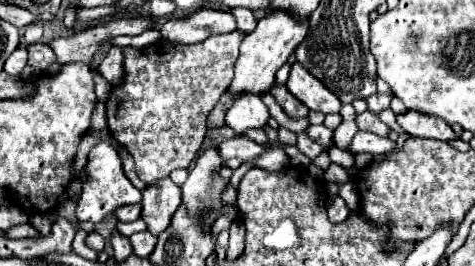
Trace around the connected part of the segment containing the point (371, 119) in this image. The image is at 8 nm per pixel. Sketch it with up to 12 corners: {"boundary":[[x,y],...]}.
{"boundary":[[369,110],[357,116],[359,130],[387,136],[389,126]]}

